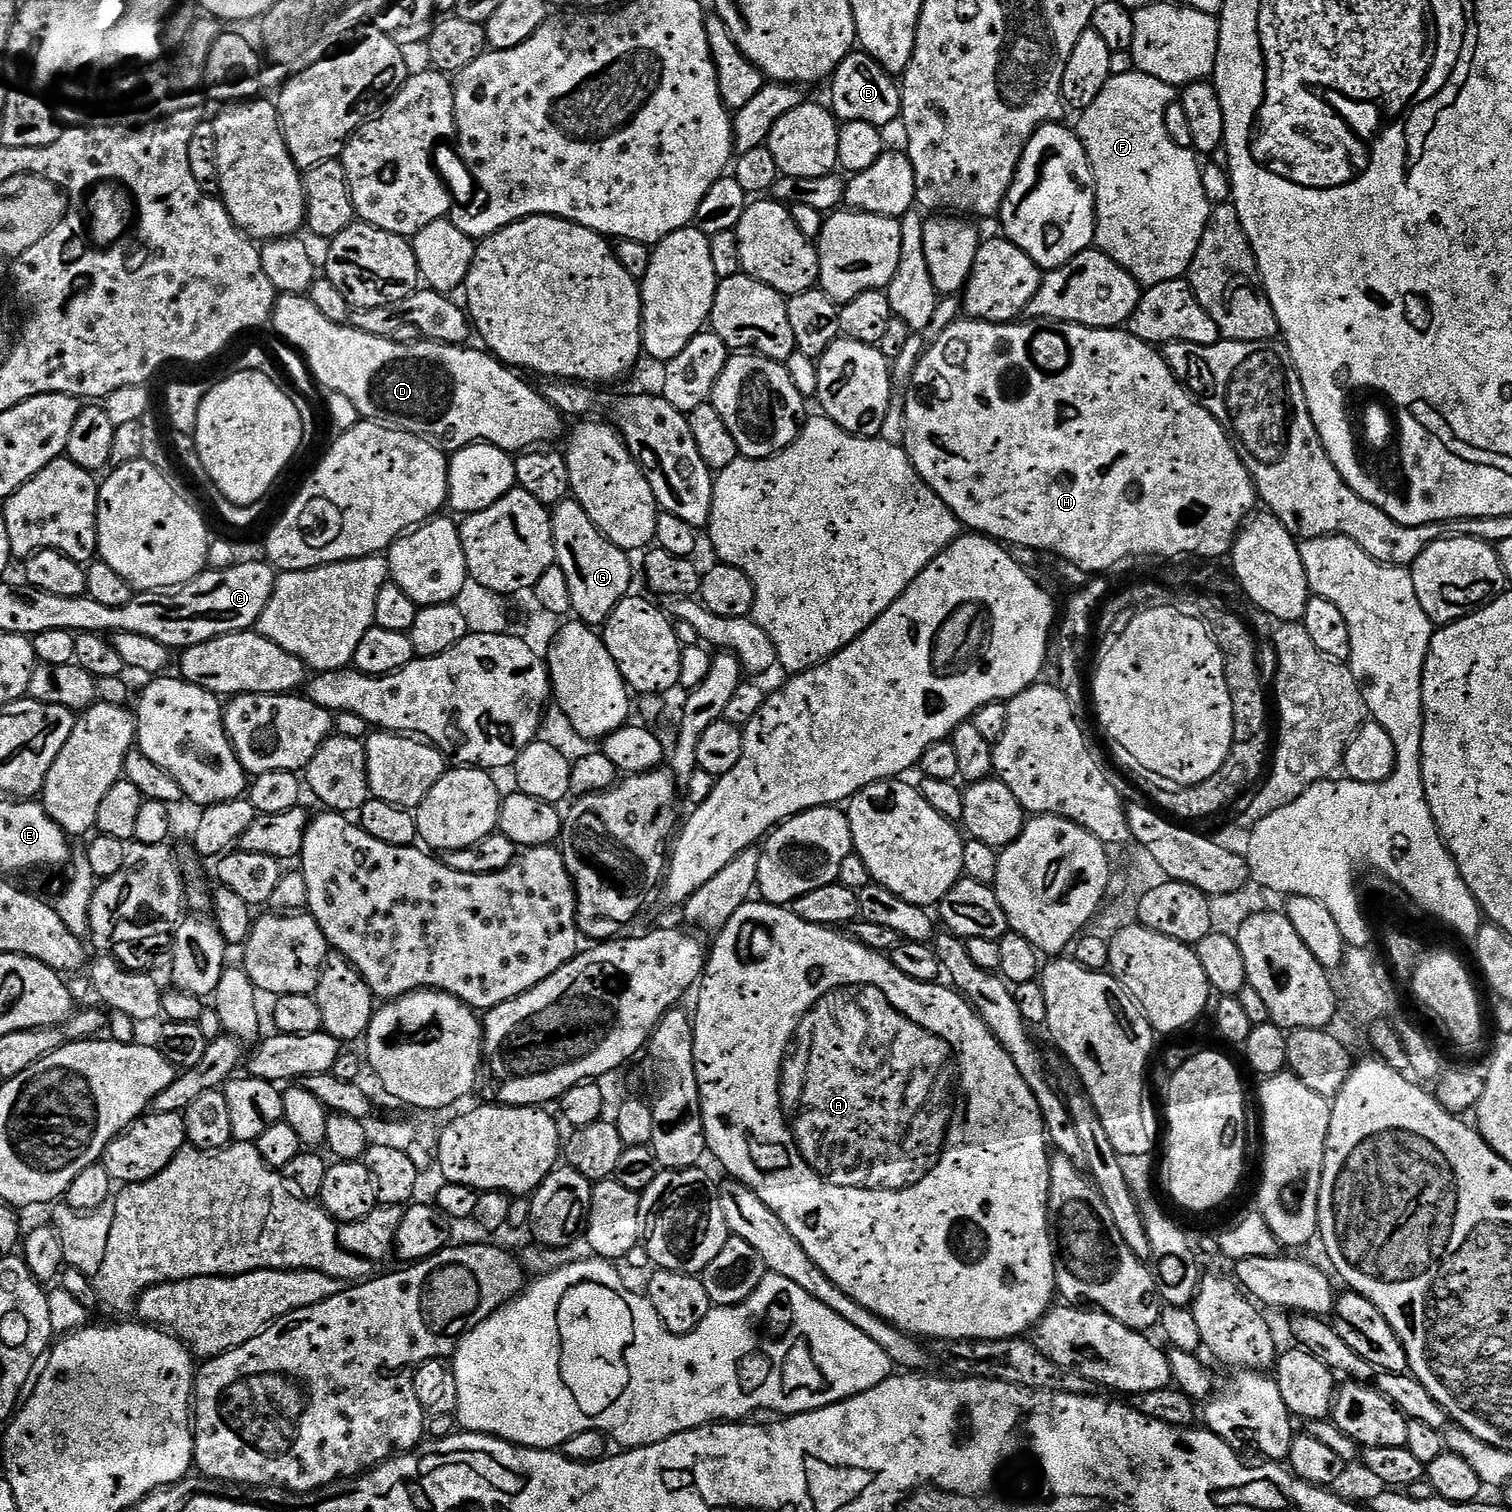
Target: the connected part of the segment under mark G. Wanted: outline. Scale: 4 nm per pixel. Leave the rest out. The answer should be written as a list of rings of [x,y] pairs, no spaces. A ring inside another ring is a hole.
[[[569,498],[555,509],[554,527],[557,545],[568,551],[559,557],[558,564],[570,582],[575,615],[589,626],[606,623],[636,584],[633,557],[606,539],[575,499]]]

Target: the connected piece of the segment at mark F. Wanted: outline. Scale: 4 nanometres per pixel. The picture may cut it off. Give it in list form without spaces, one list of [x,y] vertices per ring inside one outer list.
[[[1137,70],[1130,74],[1112,75],[1106,82],[1104,89],[1098,94],[1098,98],[1094,100],[1089,108],[1085,108],[1079,113],[1080,125],[1075,125],[1074,128],[1076,135],[1079,136],[1080,141],[1084,144],[1089,162],[1092,163],[1092,173],[1096,183],[1095,247],[1108,255],[1114,262],[1118,262],[1118,266],[1122,266],[1122,270],[1130,273],[1141,286],[1170,282],[1189,275],[1192,265],[1196,263],[1196,255],[1200,250],[1200,244],[1203,243],[1204,236],[1208,233],[1208,222],[1212,219],[1214,211],[1214,205],[1209,200],[1206,187],[1203,185],[1202,164],[1196,161],[1198,159],[1197,153],[1192,148],[1178,146],[1178,142],[1174,142],[1174,138],[1170,138],[1166,116],[1168,108],[1172,104],[1177,103],[1177,100],[1178,92],[1173,85],[1166,82],[1158,82],[1158,78],[1154,78],[1145,72]]]

